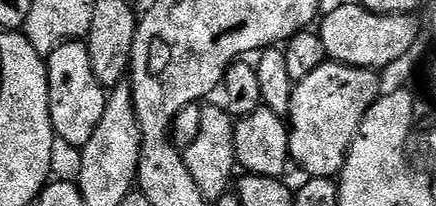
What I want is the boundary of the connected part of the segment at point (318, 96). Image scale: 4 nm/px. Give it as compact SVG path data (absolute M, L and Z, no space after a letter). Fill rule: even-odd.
M327 60L318 71L293 84L286 118L291 160L295 164L297 161L308 177L335 178L343 171L366 111L370 111L372 104L382 96L380 77L381 74L374 69Z

